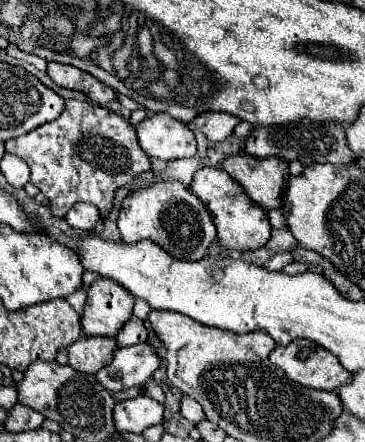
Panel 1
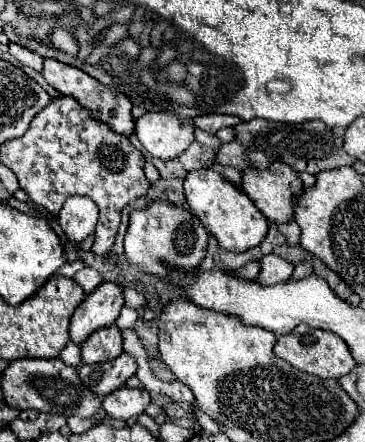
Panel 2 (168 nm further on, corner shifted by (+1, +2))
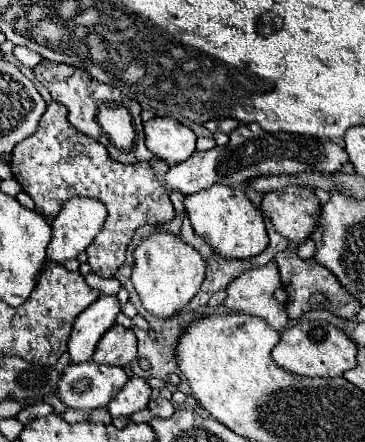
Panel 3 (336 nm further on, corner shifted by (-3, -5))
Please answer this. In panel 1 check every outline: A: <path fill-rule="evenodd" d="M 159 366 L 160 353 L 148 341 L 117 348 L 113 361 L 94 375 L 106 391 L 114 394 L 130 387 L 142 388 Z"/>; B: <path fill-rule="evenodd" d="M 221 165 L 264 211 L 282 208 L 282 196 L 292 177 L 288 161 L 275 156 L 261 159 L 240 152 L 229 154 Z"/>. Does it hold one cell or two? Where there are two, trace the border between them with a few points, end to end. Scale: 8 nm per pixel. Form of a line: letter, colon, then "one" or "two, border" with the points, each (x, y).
A: one
B: one

